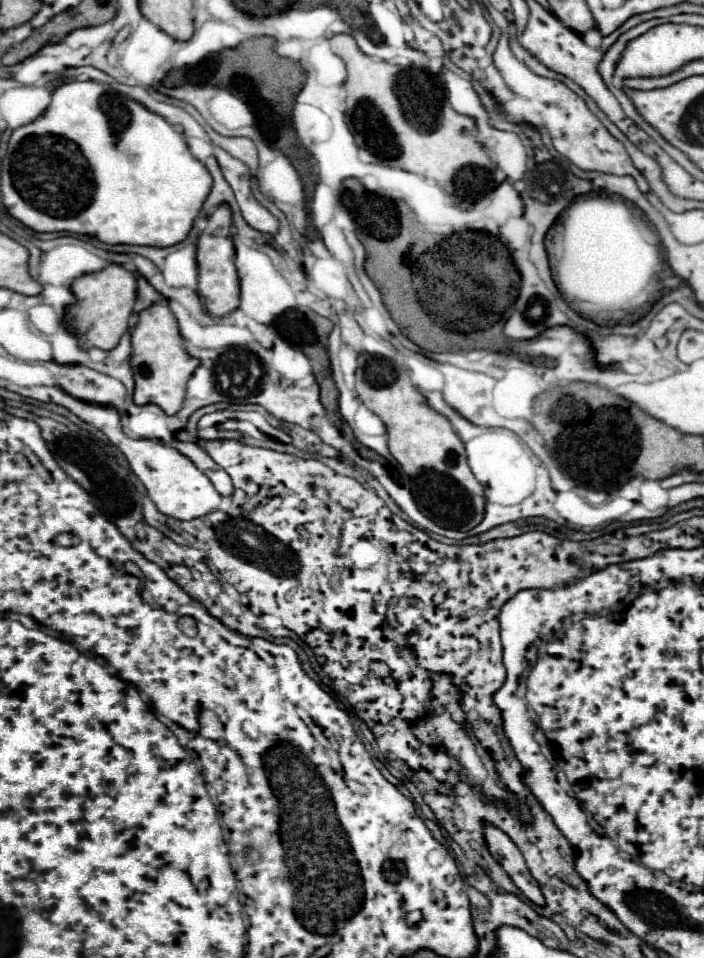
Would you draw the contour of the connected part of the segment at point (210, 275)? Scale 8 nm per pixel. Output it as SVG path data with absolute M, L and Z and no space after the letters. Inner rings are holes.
M229 204L217 206L209 216L207 230L197 242L197 264L199 264L199 296L205 308L213 316L225 316L239 306L239 278L235 268L235 246L231 236L231 208Z

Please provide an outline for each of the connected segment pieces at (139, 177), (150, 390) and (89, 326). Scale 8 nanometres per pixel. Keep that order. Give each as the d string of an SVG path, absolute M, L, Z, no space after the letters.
M79 80L59 86L47 112L11 134L1 170L3 204L27 228L85 234L105 244L155 248L175 246L187 238L211 184L209 170L189 152L183 134L167 120L105 84Z
M157 302L139 314L139 324L131 334L131 368L135 374L135 404L157 404L165 414L177 414L185 400L187 380L199 366L199 360L181 348L177 320L167 302Z
M109 264L99 274L85 274L77 278L71 286L75 294L75 304L65 308L63 324L67 332L79 338L79 346L89 348L101 348L101 350L113 350L121 336L127 330L129 316L133 312L135 296L137 296L137 280L131 272L127 272L119 264Z

